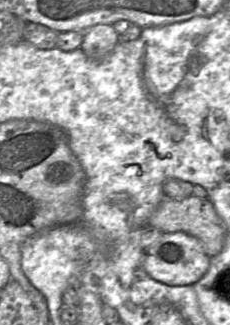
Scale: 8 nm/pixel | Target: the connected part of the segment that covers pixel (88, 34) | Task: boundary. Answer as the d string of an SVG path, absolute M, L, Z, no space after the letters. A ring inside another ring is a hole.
M97 24L84 32L81 49L90 59L100 61L112 52L119 41L120 35L112 24Z

